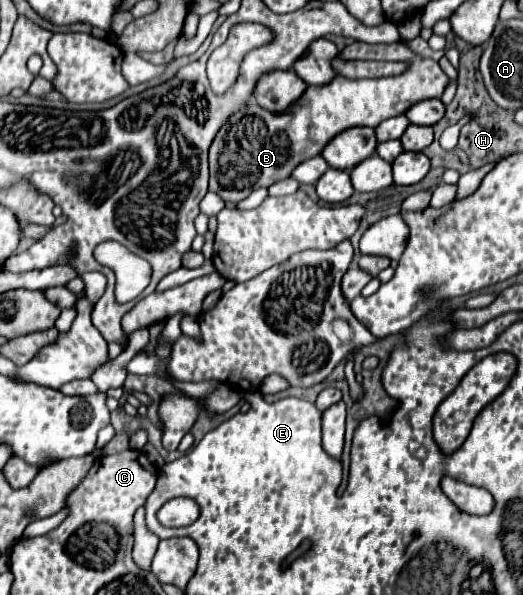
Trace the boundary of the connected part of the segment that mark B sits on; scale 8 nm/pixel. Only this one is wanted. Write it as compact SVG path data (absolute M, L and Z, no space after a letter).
M354 42L346 48L346 58L406 60L410 62L410 68L396 78L346 80L336 76L326 86L308 86L302 98L280 114L268 112L252 100L220 128L210 146L210 192L216 192L224 202L240 202L250 196L252 190L268 188L270 184L288 178L302 160L322 154L326 144L340 132L356 126L376 128L382 120L404 114L420 100L440 98L450 82L438 62L416 56L400 42L382 46Z

